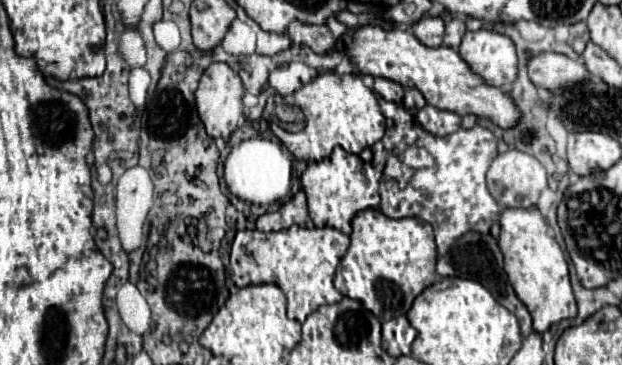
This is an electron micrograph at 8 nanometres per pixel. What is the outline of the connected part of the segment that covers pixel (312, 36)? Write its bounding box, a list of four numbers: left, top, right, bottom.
[287,20,335,54]

